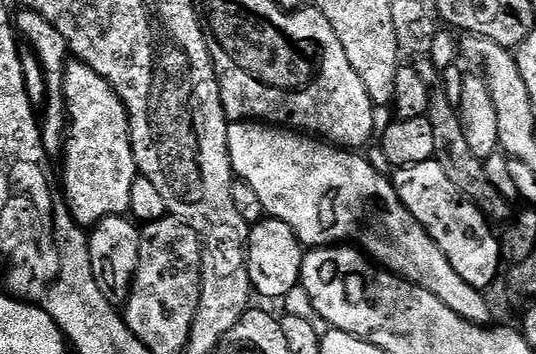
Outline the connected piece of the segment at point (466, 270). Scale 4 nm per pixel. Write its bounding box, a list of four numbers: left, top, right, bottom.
[392,159,504,292]

